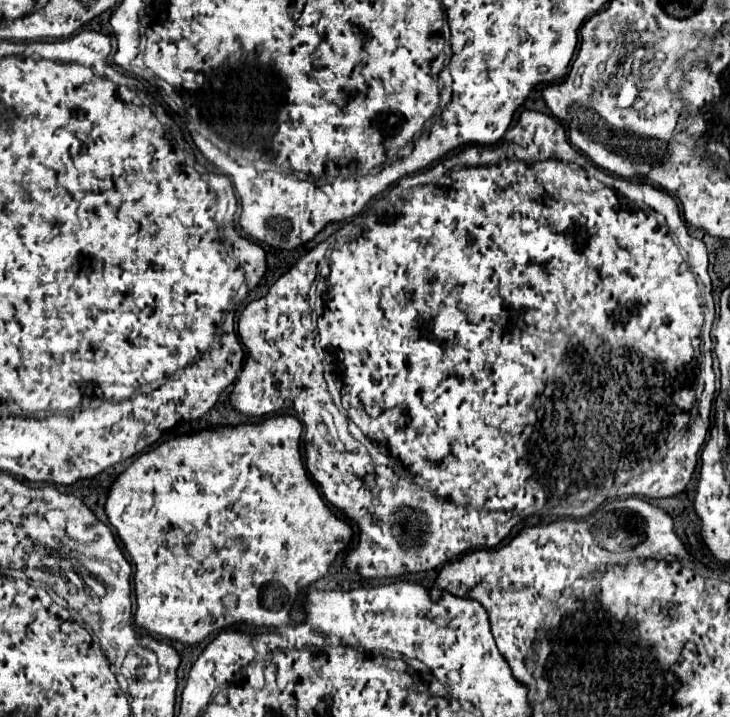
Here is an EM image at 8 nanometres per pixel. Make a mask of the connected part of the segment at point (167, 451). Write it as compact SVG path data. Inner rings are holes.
M290 415L270 417L258 425L238 425L238 427L224 427L224 429L210 429L196 433L196 447L190 447L190 437L176 437L160 447L152 449L150 453L140 455L110 487L108 499L106 499L106 513L108 521L118 529L118 537L122 539L130 559L134 561L134 593L136 593L136 613L134 623L138 627L144 627L152 635L162 635L180 643L200 643L208 633L214 633L218 629L236 625L236 623L250 623L254 627L282 627L290 619L290 607L296 601L298 585L300 589L308 587L316 579L320 579L324 573L328 573L328 567L336 559L336 555L346 549L346 545L352 539L352 529L344 519L338 519L320 497L316 485L308 477L308 471L300 457L300 433L302 425L298 419ZM174 479L178 479L178 487L174 487Z

